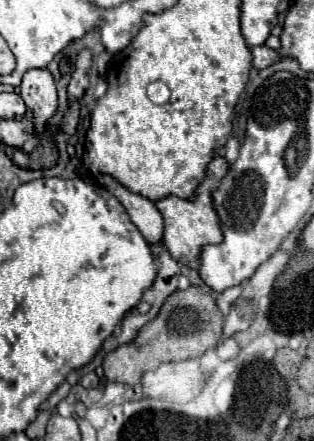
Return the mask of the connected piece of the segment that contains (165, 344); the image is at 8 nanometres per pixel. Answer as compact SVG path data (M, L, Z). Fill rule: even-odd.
M189 286L187 290L173 292L159 314L147 322L135 336L135 340L117 346L103 360L103 370L107 380L115 380L121 384L137 384L141 380L141 372L155 370L163 362L189 360L199 358L207 350L217 346L223 330L223 314L215 304L215 298L205 286Z

